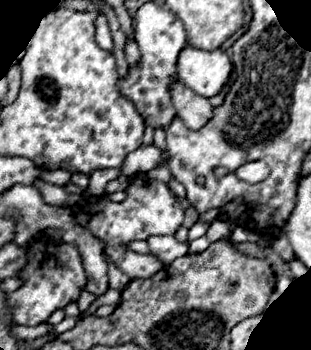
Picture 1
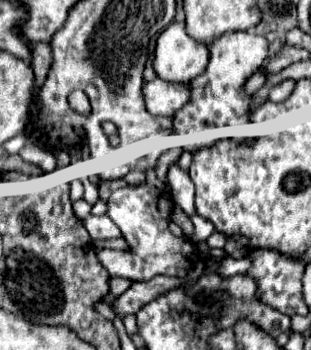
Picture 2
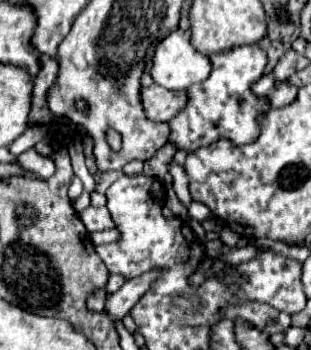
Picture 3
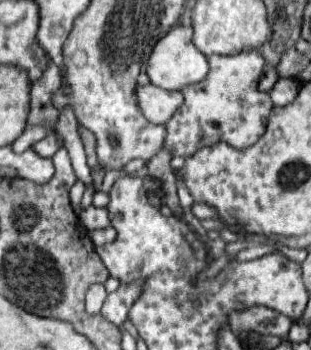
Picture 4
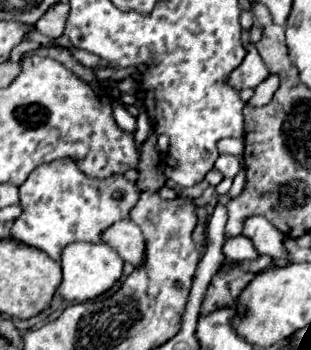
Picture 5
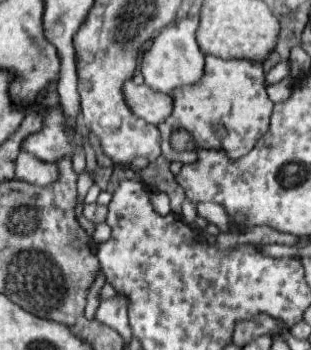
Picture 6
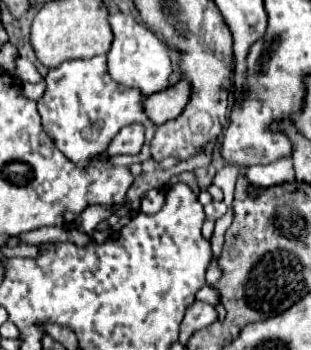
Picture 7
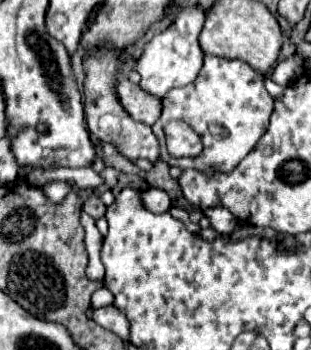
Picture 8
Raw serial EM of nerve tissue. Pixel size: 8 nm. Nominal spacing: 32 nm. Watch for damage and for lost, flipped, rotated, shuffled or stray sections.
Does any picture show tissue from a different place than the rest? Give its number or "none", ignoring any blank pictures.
none

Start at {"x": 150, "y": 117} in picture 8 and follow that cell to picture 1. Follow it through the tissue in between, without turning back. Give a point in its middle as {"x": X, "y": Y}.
{"x": 194, "y": 111}

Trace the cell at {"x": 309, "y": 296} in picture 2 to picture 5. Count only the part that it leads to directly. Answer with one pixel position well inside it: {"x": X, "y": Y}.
{"x": 51, "y": 24}

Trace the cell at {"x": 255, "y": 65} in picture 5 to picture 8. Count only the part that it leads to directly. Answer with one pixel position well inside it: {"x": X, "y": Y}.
{"x": 110, "y": 318}

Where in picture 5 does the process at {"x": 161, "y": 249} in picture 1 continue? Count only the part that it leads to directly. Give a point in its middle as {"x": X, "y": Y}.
{"x": 229, "y": 165}

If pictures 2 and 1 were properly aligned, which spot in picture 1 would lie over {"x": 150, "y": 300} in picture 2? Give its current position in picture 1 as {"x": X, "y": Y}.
{"x": 86, "y": 271}

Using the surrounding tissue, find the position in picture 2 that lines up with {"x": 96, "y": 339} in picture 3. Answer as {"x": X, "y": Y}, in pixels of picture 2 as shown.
{"x": 97, "y": 342}

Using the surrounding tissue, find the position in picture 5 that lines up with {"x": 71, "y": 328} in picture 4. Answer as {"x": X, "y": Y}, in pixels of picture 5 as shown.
{"x": 298, "y": 74}

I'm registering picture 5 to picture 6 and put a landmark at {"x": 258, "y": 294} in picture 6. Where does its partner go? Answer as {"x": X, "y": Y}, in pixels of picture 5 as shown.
{"x": 115, "y": 23}

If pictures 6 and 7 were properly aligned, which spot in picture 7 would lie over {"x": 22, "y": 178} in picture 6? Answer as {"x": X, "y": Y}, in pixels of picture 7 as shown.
{"x": 288, "y": 178}

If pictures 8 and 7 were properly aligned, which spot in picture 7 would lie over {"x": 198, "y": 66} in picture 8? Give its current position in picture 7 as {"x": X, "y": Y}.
{"x": 112, "y": 66}

